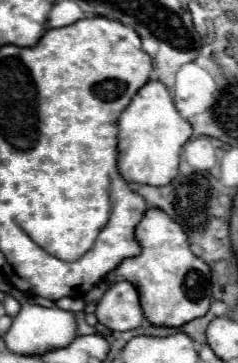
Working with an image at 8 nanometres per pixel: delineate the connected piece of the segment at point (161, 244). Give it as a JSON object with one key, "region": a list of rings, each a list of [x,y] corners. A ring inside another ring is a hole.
{"region":[[[147,209],[145,217],[135,229],[135,237],[143,251],[137,257],[123,259],[115,275],[121,275],[135,285],[141,297],[145,317],[153,325],[181,327],[197,317],[203,317],[211,301],[211,269],[209,265],[193,255],[185,229],[163,209]]]}

